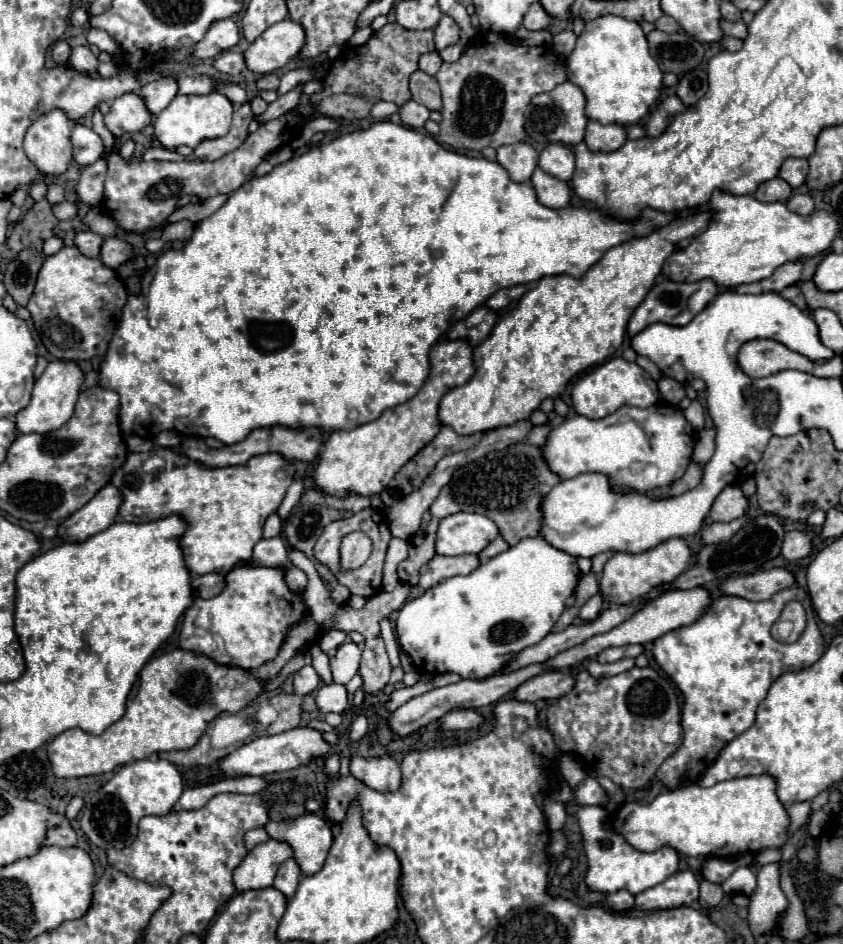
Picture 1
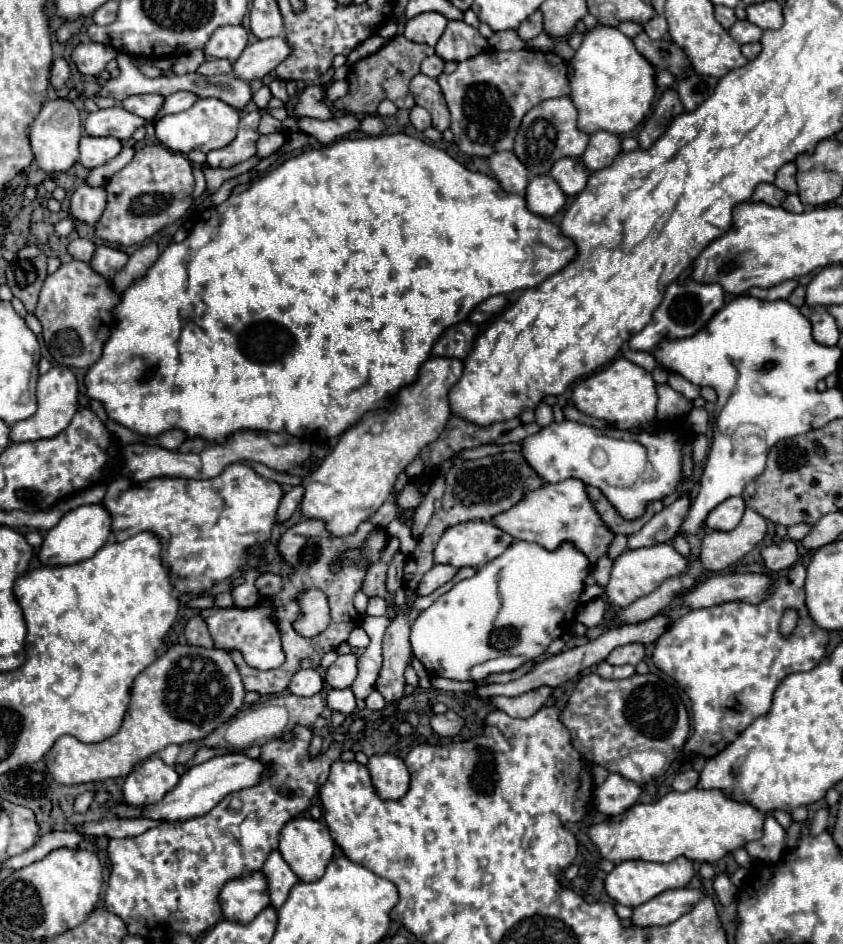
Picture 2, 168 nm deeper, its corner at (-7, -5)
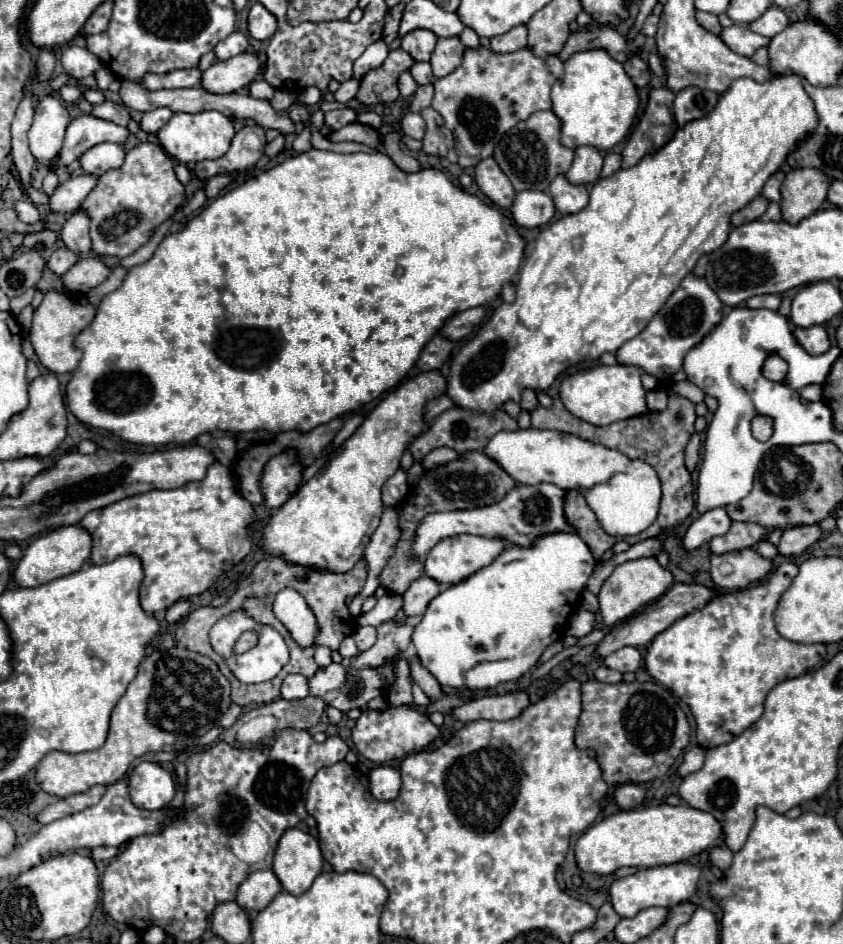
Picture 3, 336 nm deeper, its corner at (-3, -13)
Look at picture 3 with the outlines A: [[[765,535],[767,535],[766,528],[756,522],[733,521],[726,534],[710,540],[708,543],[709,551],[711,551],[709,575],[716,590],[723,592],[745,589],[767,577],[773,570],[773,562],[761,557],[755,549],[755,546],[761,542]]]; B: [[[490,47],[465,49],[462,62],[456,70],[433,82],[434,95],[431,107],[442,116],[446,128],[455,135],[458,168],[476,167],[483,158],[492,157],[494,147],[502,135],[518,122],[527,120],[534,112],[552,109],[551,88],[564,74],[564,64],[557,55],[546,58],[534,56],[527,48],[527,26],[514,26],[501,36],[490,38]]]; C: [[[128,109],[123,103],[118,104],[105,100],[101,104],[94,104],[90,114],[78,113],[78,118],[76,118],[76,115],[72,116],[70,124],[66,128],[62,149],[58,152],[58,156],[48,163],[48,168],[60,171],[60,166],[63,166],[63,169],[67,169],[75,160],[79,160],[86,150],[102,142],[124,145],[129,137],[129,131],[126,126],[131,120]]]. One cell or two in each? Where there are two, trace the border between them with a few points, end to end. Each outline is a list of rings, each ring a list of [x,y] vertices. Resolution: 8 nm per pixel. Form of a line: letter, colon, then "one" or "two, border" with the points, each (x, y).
A: two, border (754, 547), (744, 547), (720, 554), (711, 553)
B: two, border (526, 48), (520, 47), (503, 53), (489, 49)
C: two, border (89, 115), (108, 119), (125, 127)

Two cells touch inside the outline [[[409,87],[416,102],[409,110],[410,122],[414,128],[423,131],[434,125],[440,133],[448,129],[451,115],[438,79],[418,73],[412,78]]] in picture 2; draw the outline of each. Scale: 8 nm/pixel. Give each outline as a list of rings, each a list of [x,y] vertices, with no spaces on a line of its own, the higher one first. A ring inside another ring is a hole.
[[[418,73],[412,78],[409,87],[416,105],[422,106],[430,112],[434,128],[437,128],[440,133],[448,129],[451,124],[451,115],[438,79]]]
[[[414,105],[414,107],[412,107],[409,111],[410,122],[416,130],[423,131],[433,125],[430,112],[428,112],[426,108]]]

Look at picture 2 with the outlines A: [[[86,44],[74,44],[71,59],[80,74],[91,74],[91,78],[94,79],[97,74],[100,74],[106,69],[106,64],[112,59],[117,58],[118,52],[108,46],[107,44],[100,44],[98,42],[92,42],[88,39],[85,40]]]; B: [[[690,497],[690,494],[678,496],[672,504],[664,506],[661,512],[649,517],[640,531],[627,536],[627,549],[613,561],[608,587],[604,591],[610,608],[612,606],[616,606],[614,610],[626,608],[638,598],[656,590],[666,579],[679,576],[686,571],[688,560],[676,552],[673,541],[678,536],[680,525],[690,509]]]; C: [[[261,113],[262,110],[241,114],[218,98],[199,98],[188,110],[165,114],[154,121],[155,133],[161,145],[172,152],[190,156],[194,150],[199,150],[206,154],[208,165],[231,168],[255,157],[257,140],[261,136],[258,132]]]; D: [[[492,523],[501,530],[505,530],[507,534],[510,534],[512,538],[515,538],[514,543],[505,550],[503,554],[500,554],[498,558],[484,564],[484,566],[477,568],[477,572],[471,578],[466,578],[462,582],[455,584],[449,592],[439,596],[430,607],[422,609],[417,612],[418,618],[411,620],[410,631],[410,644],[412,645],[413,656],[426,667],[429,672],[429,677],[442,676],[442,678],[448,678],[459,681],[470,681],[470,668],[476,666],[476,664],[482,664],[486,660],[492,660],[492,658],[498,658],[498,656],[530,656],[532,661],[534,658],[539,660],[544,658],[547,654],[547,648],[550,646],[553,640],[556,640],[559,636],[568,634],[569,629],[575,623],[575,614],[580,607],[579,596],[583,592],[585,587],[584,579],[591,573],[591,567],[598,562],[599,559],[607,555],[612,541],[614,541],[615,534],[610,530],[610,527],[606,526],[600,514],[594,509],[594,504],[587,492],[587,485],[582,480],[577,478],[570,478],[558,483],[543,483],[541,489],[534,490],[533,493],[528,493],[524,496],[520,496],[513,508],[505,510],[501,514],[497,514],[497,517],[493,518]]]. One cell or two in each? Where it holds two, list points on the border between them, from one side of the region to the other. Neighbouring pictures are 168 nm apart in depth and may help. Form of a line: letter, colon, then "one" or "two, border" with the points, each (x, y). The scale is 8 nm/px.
A: one
B: two, border (672, 542), (668, 540), (627, 549)
C: two, border (240, 113), (235, 136), (226, 145), (212, 149), (206, 154)
D: two, border (515, 541), (533, 541), (551, 550), (562, 543), (568, 542), (585, 556), (591, 566)

